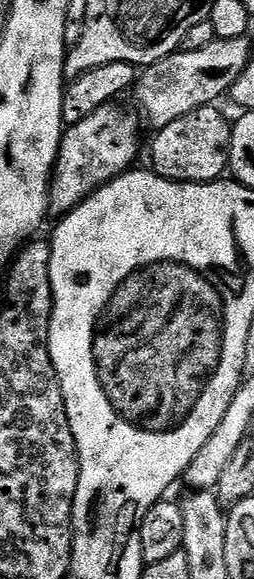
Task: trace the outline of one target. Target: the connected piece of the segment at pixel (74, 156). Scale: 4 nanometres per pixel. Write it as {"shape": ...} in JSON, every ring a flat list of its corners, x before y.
{"shape":[[116,103,104,104,83,122,64,129,57,151,57,165,49,182,49,212,60,218,77,208,92,192,130,171,141,152,141,124,138,113,124,112]]}

